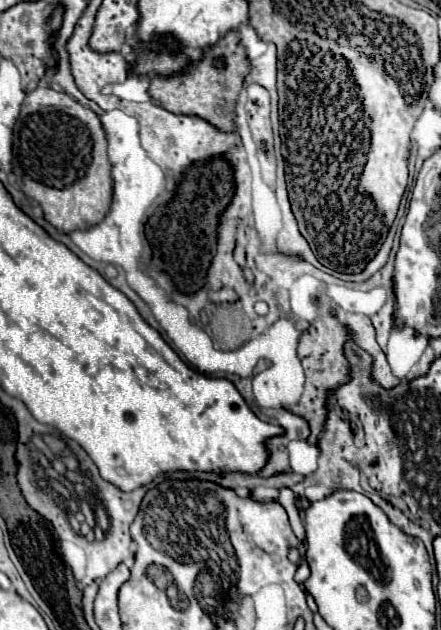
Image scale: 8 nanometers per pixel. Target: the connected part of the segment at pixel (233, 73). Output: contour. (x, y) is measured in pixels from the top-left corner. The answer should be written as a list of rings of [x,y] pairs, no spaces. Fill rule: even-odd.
[[[229,31],[217,45],[207,51],[199,63],[191,65],[185,73],[175,77],[153,77],[149,95],[163,109],[175,115],[197,115],[223,133],[237,133],[239,127],[235,123],[235,105],[247,73],[249,61],[243,45],[239,43],[239,33]]]

